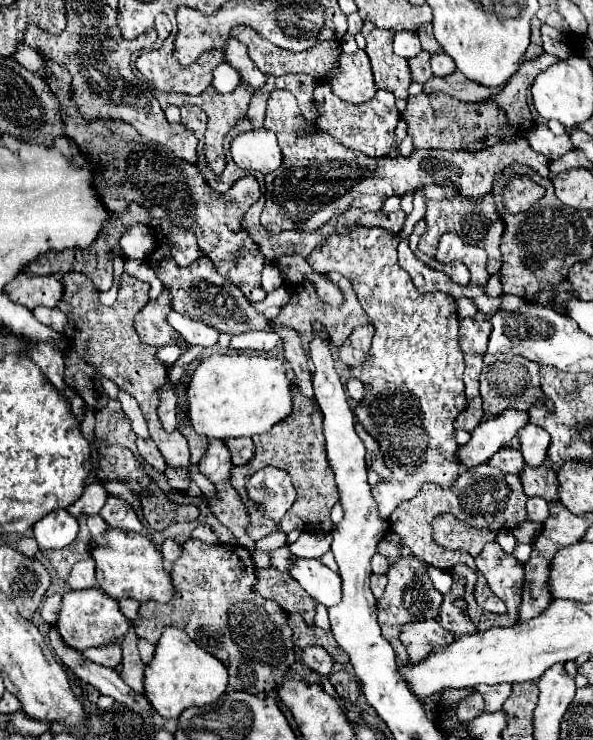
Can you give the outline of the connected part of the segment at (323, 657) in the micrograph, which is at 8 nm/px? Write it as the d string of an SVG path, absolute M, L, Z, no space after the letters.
M308 647L306 651L302 651L302 661L304 661L314 673L324 675L324 677L330 675L332 665L334 665L332 657L326 655L326 649L322 649L322 647Z

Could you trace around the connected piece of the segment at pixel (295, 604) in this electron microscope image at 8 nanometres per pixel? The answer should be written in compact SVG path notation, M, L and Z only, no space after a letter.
M272 567L258 569L254 591L266 599L274 599L284 611L300 613L308 627L314 625L314 613L318 603L310 599L310 595L304 593L302 587L288 573L280 573Z

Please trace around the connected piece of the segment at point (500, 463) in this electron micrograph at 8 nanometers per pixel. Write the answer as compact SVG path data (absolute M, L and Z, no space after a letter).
M502 447L490 461L488 465L502 469L502 473L520 473L524 467L524 459L520 449L510 449L510 447Z

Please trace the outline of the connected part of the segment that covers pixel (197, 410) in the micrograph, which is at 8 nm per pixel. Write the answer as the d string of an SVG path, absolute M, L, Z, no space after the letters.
M204 355L186 389L190 427L210 439L252 437L264 433L292 411L292 393L284 363L268 355Z

